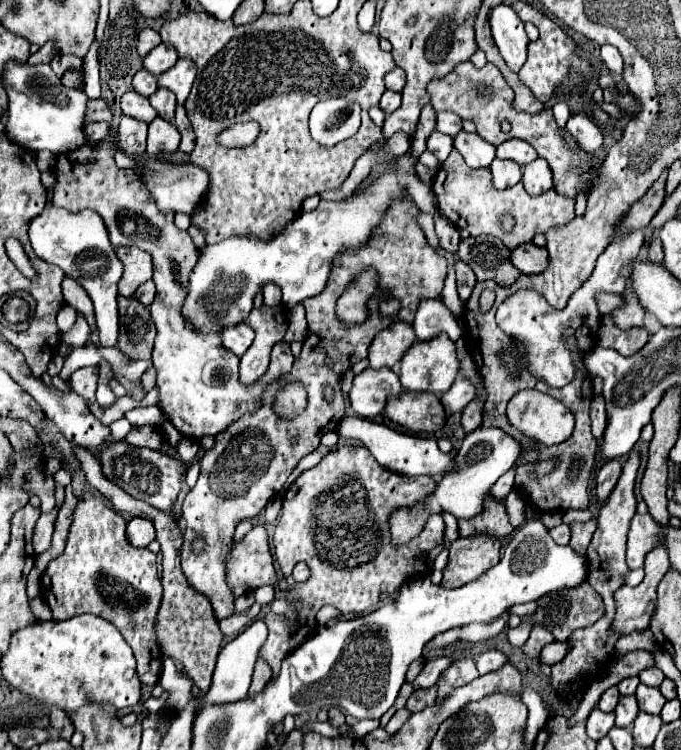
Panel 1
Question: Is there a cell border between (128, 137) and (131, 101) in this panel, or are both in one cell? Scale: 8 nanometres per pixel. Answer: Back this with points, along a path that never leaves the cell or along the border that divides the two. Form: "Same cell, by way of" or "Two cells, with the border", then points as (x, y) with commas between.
Two cells, with the border (124, 114), (129, 115), (129, 117), (135, 117), (135, 119), (145, 121), (145, 123), (148, 124)

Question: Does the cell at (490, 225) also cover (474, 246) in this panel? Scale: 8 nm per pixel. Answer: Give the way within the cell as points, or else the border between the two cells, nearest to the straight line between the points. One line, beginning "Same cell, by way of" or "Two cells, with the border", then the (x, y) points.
Two cells, with the border (470, 236), (478, 237), (479, 235), (492, 235), (494, 238), (499, 238), (500, 240), (502, 240), (502, 242), (509, 249), (512, 250)

